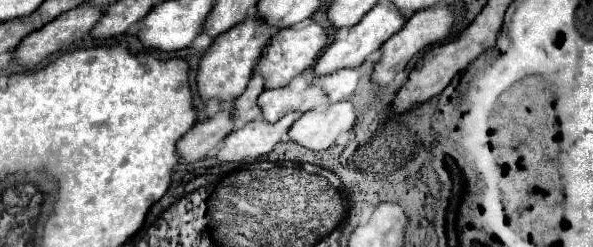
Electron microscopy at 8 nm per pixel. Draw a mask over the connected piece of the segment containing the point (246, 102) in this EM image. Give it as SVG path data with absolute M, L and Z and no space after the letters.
M253 74L247 90L233 104L233 108L235 108L233 114L237 116L239 124L247 124L251 120L261 118L261 108L257 104L257 98L263 90L265 90L265 78L259 76L259 74Z

